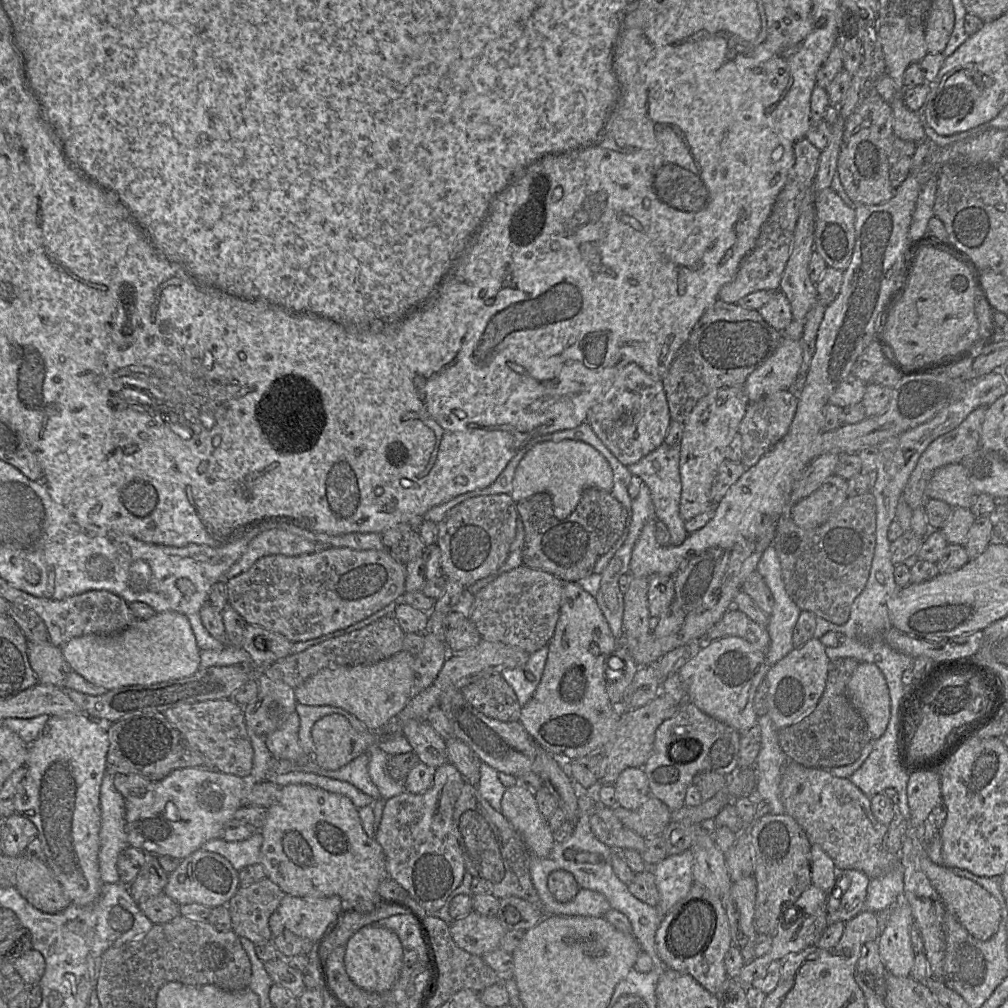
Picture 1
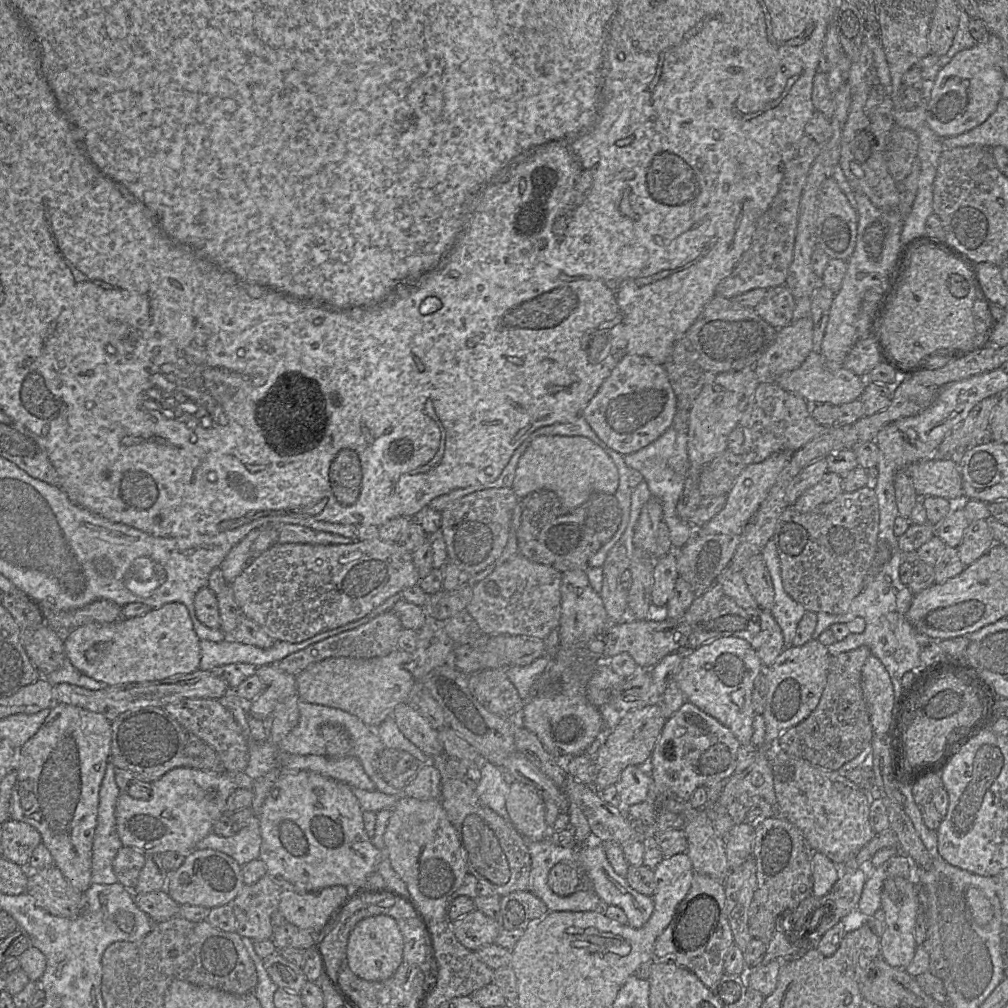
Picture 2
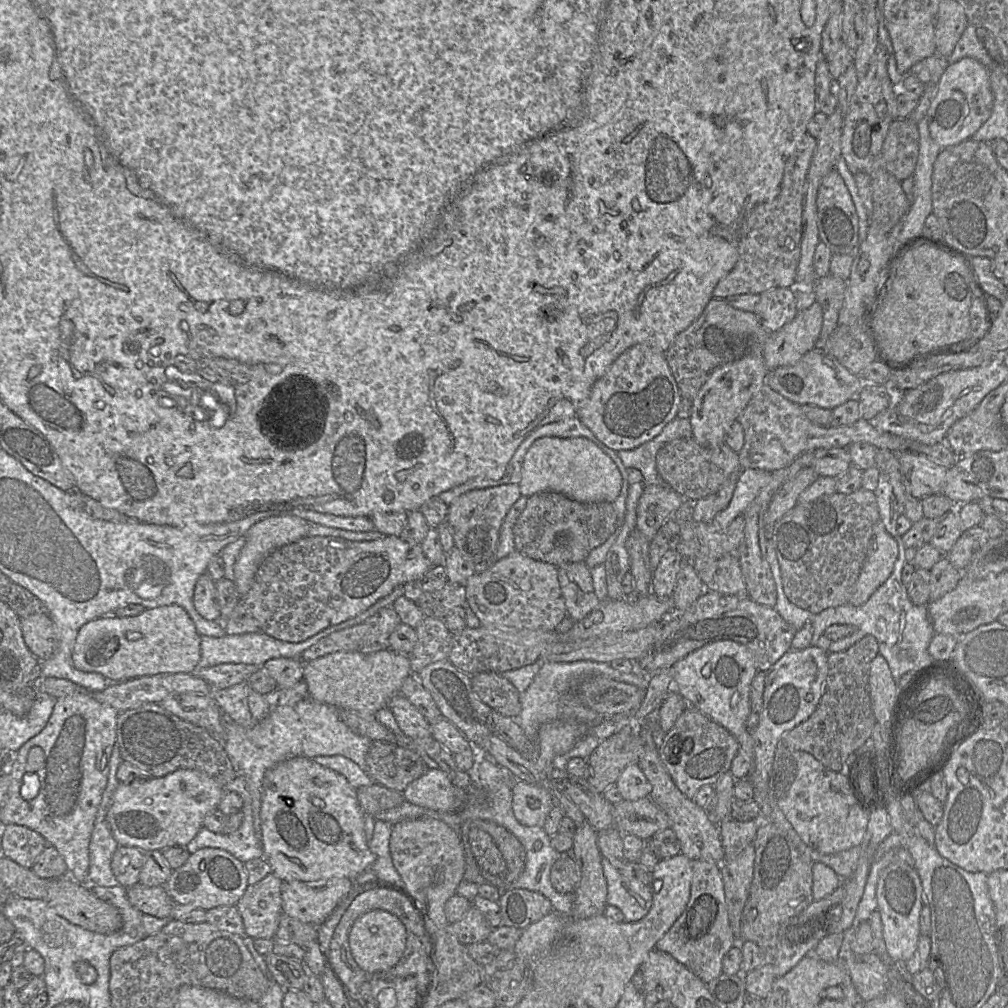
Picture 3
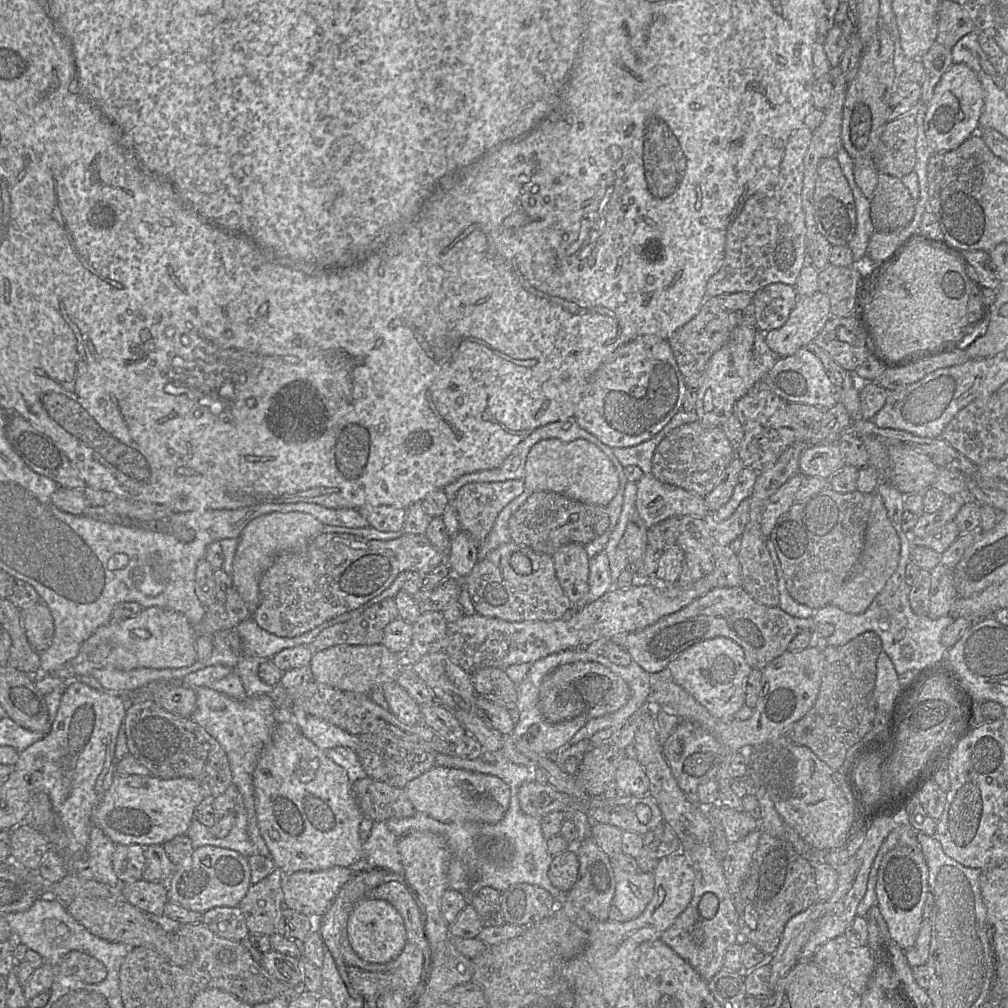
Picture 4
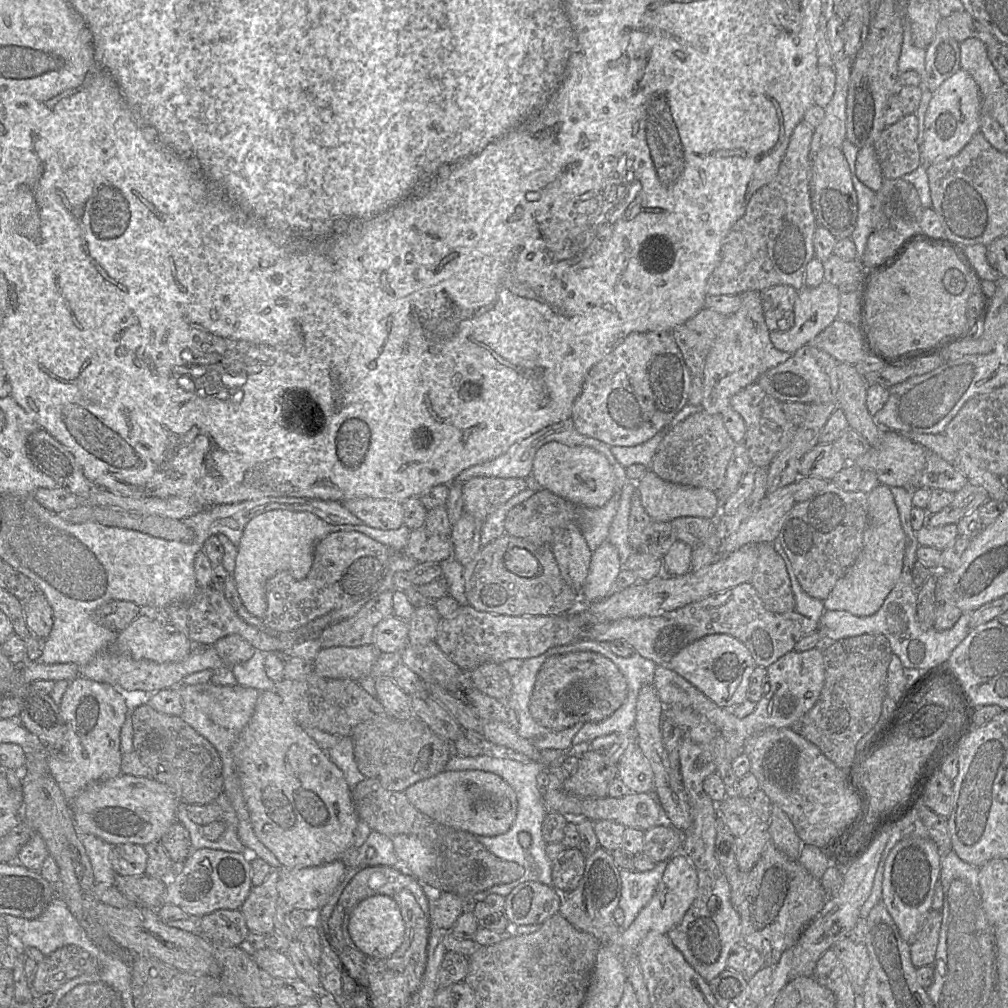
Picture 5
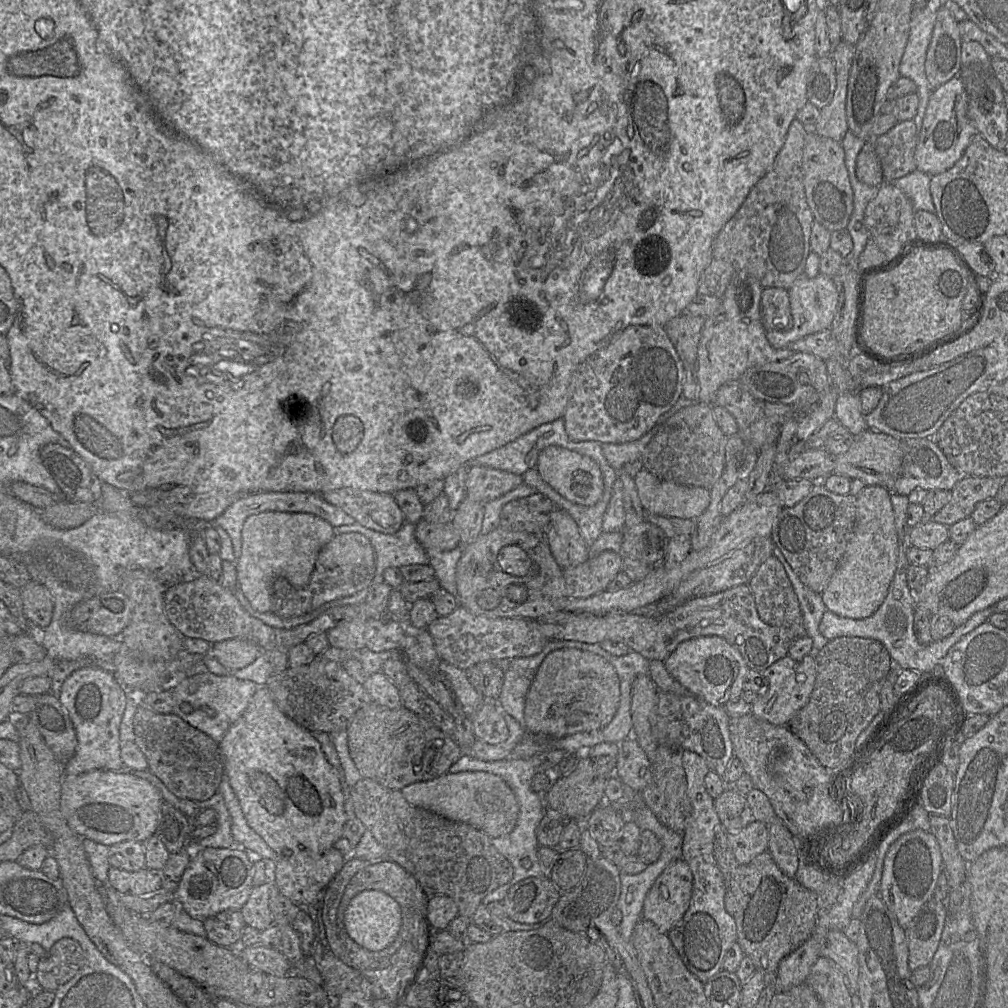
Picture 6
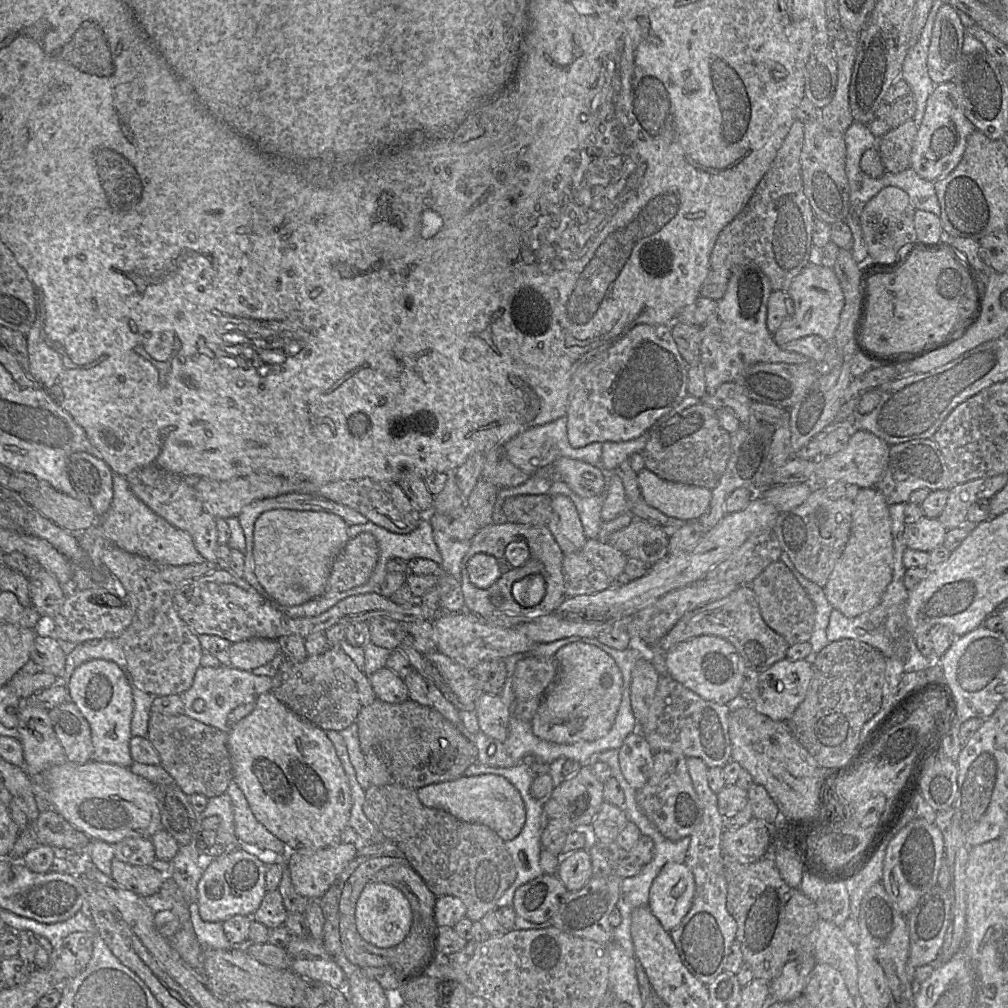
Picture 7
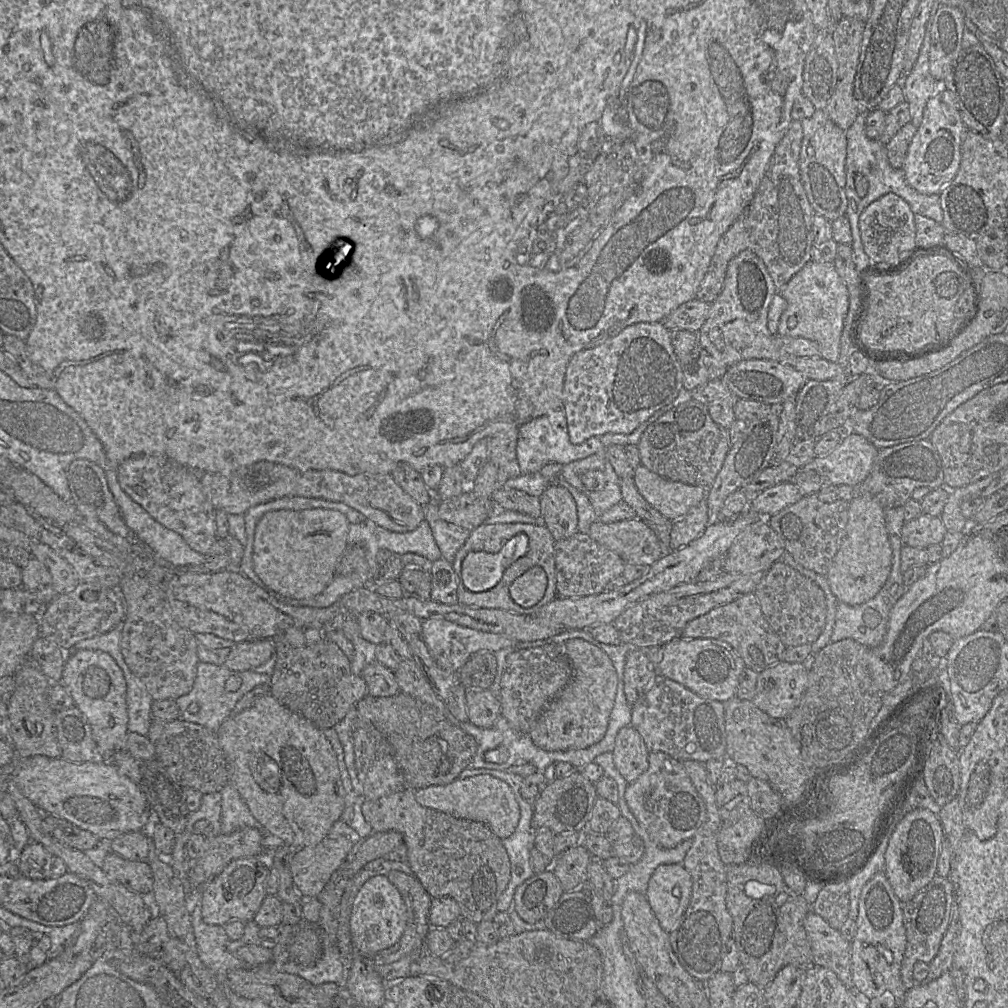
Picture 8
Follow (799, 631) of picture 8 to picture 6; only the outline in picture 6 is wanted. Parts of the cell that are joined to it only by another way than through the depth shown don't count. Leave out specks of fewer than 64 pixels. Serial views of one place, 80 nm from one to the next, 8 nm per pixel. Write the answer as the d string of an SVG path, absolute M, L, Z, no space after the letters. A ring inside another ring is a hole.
M774 555L759 566L747 585L762 621L782 627L803 623L798 597L782 563Z

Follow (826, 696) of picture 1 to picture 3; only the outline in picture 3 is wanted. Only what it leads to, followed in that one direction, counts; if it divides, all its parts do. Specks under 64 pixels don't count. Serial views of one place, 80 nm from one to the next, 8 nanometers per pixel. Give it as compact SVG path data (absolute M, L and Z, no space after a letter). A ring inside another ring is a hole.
M866 635L845 651L828 652L824 694L812 715L783 735L782 744L789 750L807 752L826 768L840 772L848 756L871 737L876 724L869 692L869 672L878 653L878 641L873 635Z

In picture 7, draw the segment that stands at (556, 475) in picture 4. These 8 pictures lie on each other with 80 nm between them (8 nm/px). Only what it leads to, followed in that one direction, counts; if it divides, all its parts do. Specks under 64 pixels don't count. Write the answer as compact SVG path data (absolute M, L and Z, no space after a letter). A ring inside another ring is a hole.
M560 457L552 463L557 478L564 482L575 494L583 498L600 495L605 486L603 470L580 460Z

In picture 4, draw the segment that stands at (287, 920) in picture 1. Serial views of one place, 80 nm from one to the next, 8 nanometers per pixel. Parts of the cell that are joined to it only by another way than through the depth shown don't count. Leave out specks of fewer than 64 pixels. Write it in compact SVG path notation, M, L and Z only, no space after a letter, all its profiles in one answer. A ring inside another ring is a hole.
M342 866L284 875L281 881L283 906L319 920L352 876L353 872Z

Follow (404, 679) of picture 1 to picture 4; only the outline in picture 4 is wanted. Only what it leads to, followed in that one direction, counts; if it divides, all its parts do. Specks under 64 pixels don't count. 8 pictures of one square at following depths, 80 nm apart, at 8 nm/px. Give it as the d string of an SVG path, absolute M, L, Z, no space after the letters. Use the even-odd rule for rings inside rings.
M336 645L315 653L309 667L312 679L345 691L370 694L386 682L396 681L401 670L407 666L402 656L387 647L377 645Z

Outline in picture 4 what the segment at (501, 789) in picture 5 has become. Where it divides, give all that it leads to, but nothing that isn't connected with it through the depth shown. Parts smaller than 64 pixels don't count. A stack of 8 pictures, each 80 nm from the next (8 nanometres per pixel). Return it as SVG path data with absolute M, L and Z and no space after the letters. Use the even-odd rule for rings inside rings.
M435 766L410 781L404 788L417 813L443 823L481 822L496 824L510 805L510 788L493 775Z

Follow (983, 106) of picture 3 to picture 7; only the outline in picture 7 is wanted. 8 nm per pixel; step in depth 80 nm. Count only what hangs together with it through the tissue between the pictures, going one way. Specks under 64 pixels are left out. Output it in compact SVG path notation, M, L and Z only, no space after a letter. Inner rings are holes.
M953 81L937 85L929 96L922 122L915 137L910 156L910 167L922 178L936 182L959 164L967 146L968 137L975 130L962 106L962 96Z

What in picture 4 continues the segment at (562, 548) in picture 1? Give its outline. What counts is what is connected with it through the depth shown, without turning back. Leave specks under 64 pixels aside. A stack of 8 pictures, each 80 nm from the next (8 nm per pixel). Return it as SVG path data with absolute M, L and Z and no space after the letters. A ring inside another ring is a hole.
M536 492L511 516L509 531L515 544L553 556L559 548L570 543L586 546L604 534L609 524L605 506L585 504L555 492Z

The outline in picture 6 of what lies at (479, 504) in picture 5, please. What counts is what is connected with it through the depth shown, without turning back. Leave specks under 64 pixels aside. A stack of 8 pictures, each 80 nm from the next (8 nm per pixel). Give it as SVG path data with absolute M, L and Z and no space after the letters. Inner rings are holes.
M485 466L469 468L466 497L480 504L500 498L524 483L521 475Z

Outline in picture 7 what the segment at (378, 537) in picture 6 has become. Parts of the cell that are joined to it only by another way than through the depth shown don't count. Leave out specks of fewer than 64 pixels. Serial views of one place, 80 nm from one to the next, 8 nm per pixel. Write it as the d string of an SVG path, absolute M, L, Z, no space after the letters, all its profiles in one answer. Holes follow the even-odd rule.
M422 519L418 526L407 534L389 532L370 521L349 525L347 528L349 538L354 538L360 533L372 534L377 542L377 563L368 582L377 584L377 588L385 578L386 564L391 559L407 562L413 558L425 558L441 564L441 555L433 538L433 527L427 519Z

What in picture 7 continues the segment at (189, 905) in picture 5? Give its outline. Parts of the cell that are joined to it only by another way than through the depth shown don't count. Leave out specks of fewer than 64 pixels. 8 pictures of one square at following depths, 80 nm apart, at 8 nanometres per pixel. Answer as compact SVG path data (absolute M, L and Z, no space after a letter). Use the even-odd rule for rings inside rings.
M241 848L230 849L212 859L197 885L199 915L207 922L224 922L234 915L251 917L259 908L267 890L268 866L257 856Z

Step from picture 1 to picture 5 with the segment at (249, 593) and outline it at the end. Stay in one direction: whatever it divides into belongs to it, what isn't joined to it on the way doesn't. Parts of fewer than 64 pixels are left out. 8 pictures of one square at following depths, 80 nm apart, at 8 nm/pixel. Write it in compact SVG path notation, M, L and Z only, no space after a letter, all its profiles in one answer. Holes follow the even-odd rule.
M423 526L410 532L404 553L416 560L418 564L425 562L441 563L452 557L451 536L441 537L429 532ZM356 531L330 533L316 544L313 564L304 579L296 580L287 571L281 571L267 581L267 609L262 620L274 631L293 631L332 610L366 597L370 600L390 589L394 574L387 546Z

